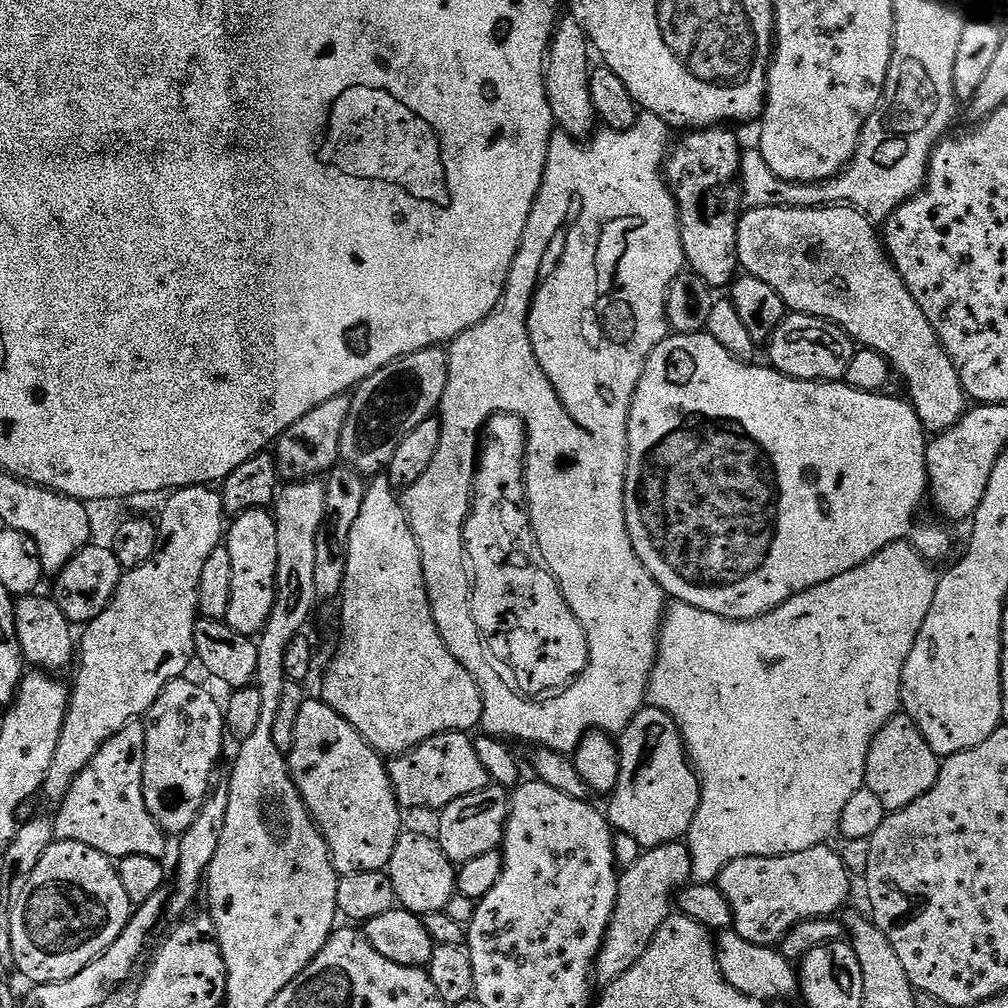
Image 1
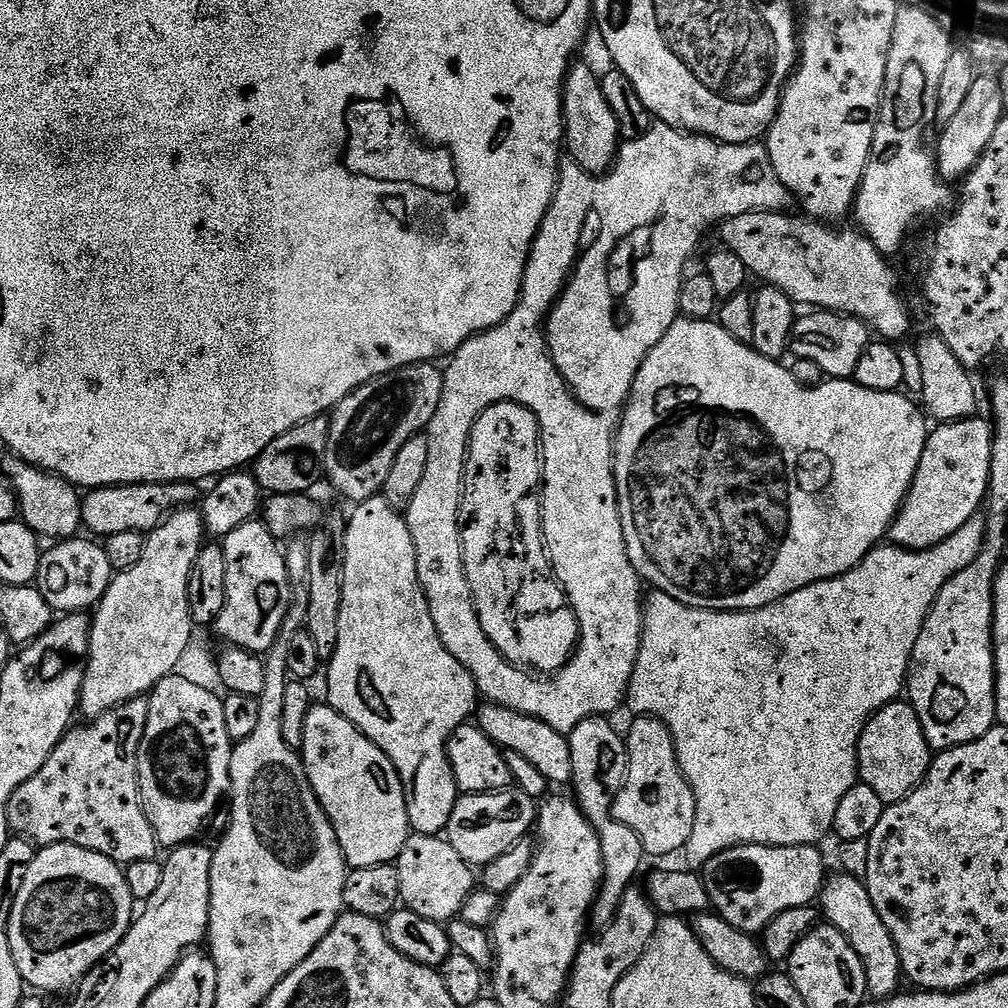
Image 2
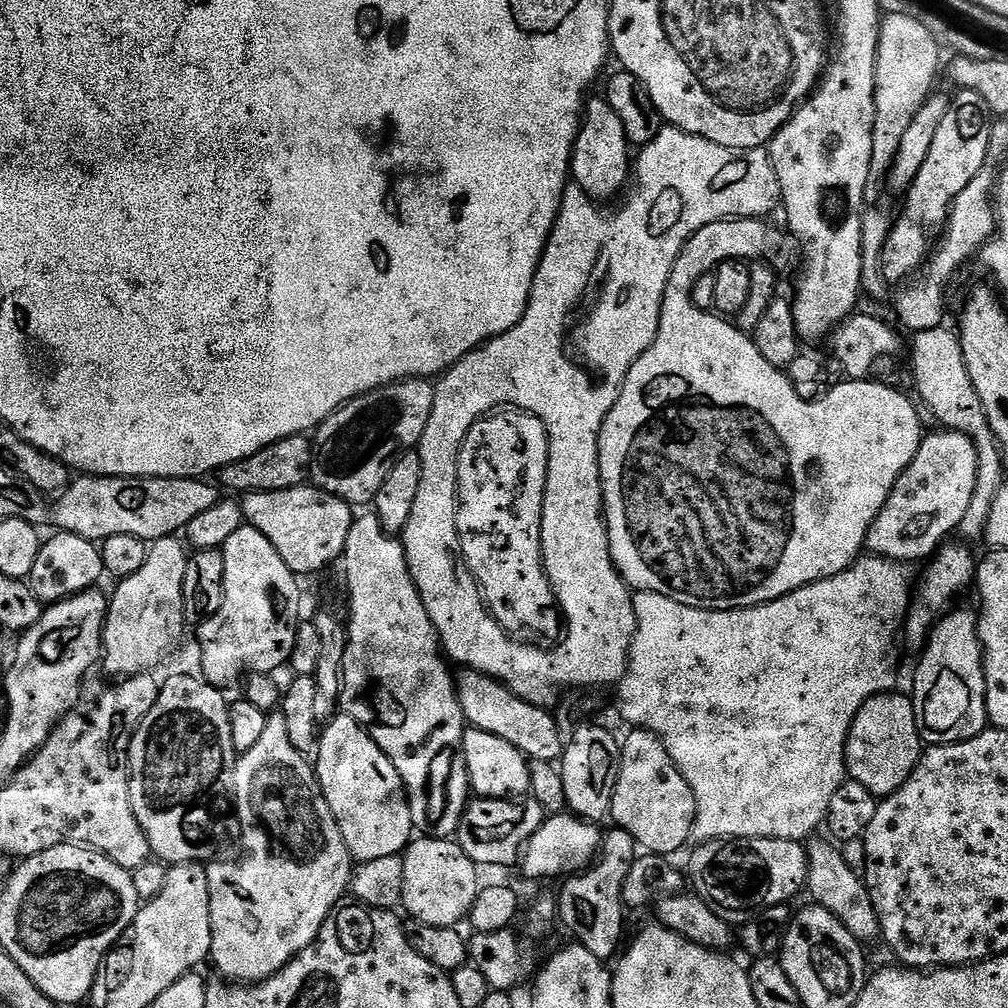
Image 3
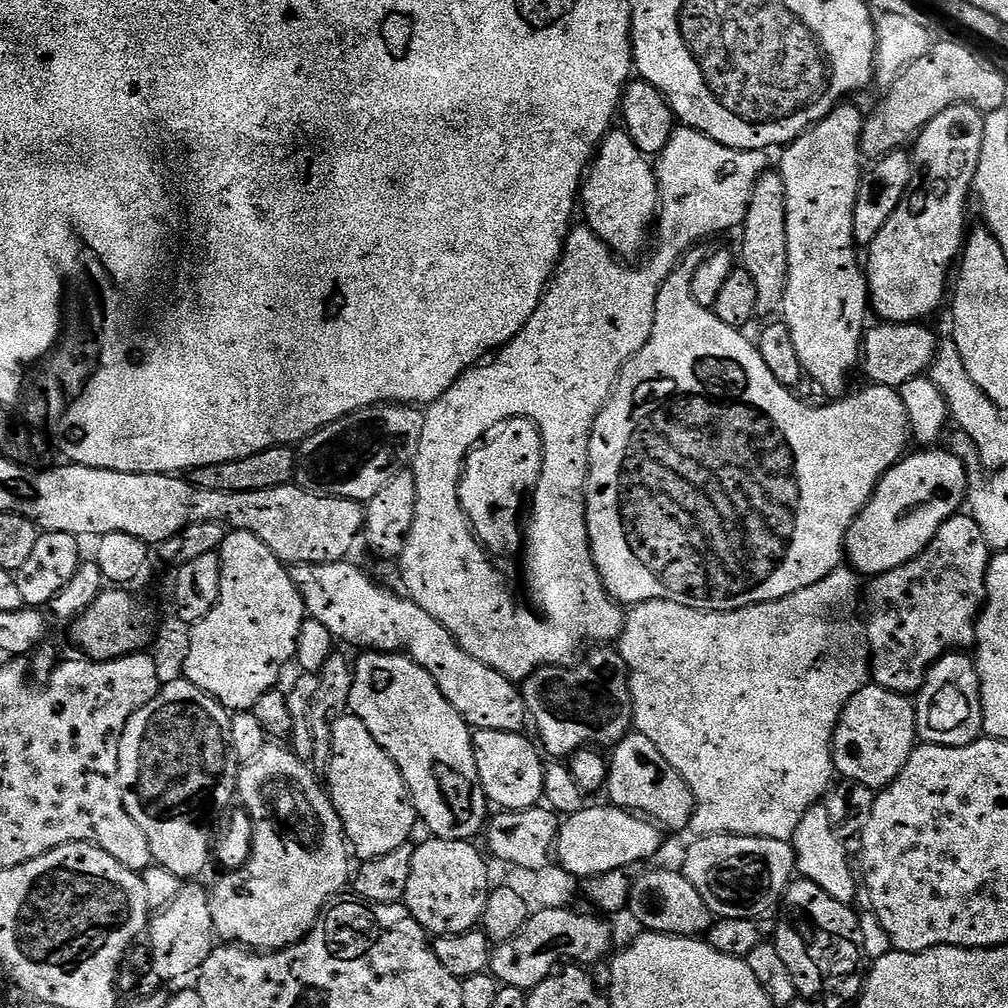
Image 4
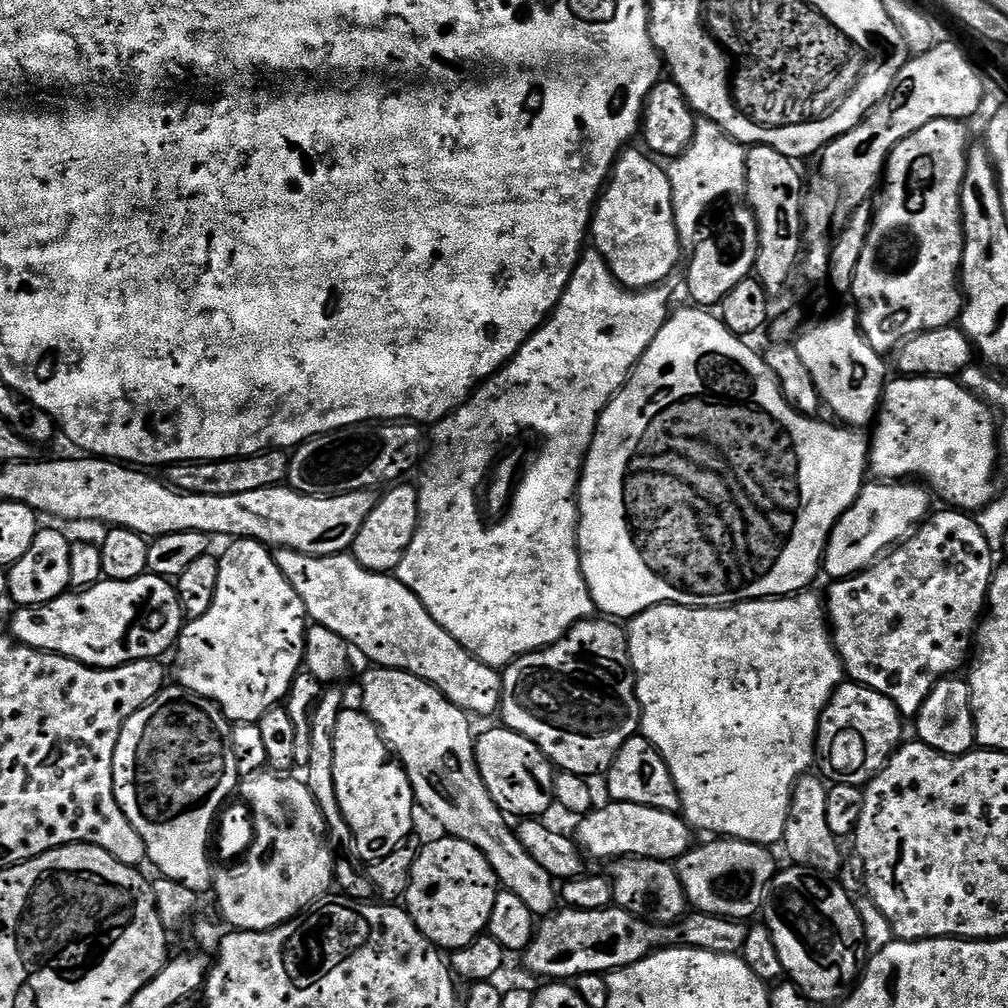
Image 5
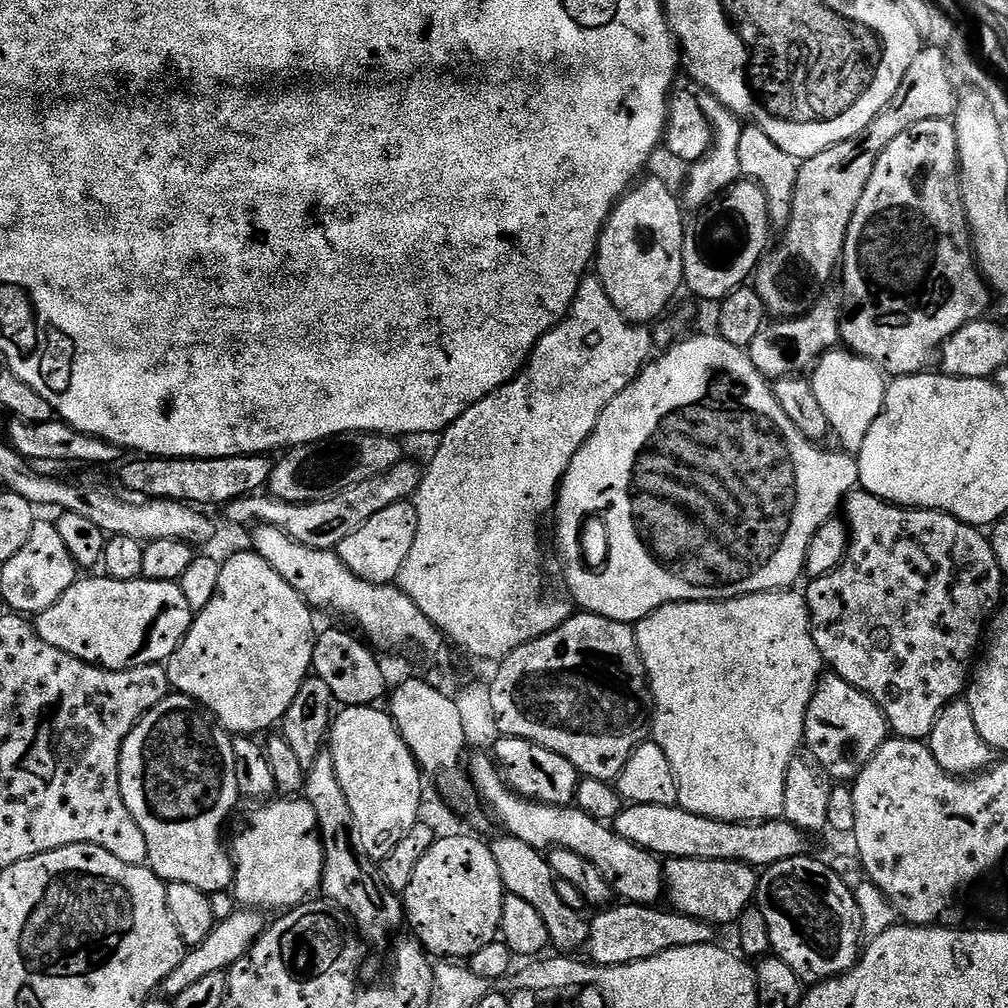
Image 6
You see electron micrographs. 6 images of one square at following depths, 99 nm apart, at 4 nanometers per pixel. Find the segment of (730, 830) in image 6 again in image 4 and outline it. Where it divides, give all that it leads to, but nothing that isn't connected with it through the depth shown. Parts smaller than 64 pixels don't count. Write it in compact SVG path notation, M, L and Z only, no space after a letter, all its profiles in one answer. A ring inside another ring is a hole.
M585 806L580 812L567 817L556 835L555 859L570 874L587 878L606 874L619 868L631 869L632 864L648 860L660 848L661 829L653 821L622 808Z

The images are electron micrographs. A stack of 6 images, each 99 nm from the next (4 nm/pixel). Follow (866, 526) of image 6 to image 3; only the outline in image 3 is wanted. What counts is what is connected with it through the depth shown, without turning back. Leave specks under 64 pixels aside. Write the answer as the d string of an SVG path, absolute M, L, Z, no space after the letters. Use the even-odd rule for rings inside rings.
M948 542L943 545L927 561L928 569L924 572L924 577L919 577L918 583L915 585L912 593L912 602L908 610L908 615L902 624L903 635L908 635L910 643L916 647L916 650L923 649L928 643L928 637L933 628L936 627L938 621L945 614L953 611L956 599L963 594L967 588L973 587L976 579L976 565L978 556L971 552L969 545L964 542L960 544L952 544Z

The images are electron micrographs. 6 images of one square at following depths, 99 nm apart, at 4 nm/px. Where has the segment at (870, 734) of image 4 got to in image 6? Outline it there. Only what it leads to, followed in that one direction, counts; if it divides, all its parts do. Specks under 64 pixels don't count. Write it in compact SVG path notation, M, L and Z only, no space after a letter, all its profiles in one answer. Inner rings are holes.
M824 674L816 683L810 704L804 715L803 747L826 766L836 782L851 782L870 762L870 758L889 739L888 719L882 710L862 690L850 686L840 676Z

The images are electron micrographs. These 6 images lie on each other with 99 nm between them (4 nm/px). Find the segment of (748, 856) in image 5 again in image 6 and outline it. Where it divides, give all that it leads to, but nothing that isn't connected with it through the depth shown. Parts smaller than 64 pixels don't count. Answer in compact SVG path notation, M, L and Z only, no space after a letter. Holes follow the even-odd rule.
M674 860L663 865L666 900L683 916L704 920L707 924L735 925L755 901L757 869L729 860Z

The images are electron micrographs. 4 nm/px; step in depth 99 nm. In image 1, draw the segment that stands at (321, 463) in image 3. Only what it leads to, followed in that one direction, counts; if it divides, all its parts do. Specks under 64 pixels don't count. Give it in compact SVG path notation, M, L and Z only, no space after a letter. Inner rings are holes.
M437 346L418 350L414 354L406 354L390 362L370 378L366 378L351 393L350 415L346 417L346 426L342 426L341 461L365 478L383 473L388 467L390 458L394 458L394 450L398 450L398 442L402 442L402 438L406 438L406 434L410 434L410 430L414 430L418 422L433 419L434 413L442 402L447 377L448 353L443 347Z

